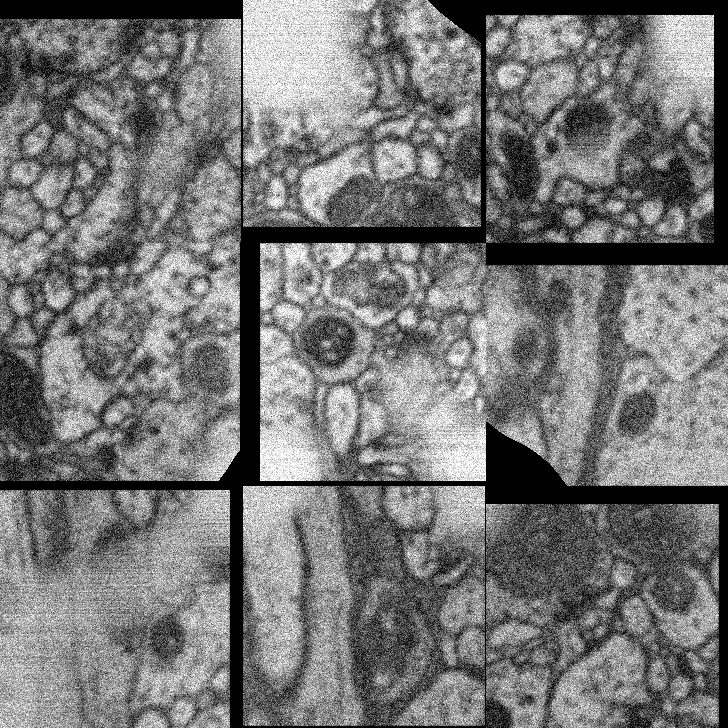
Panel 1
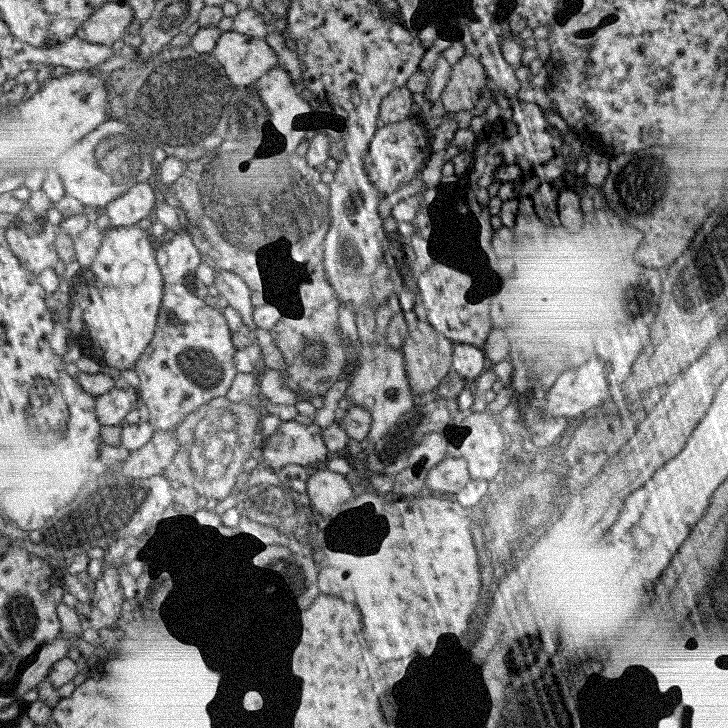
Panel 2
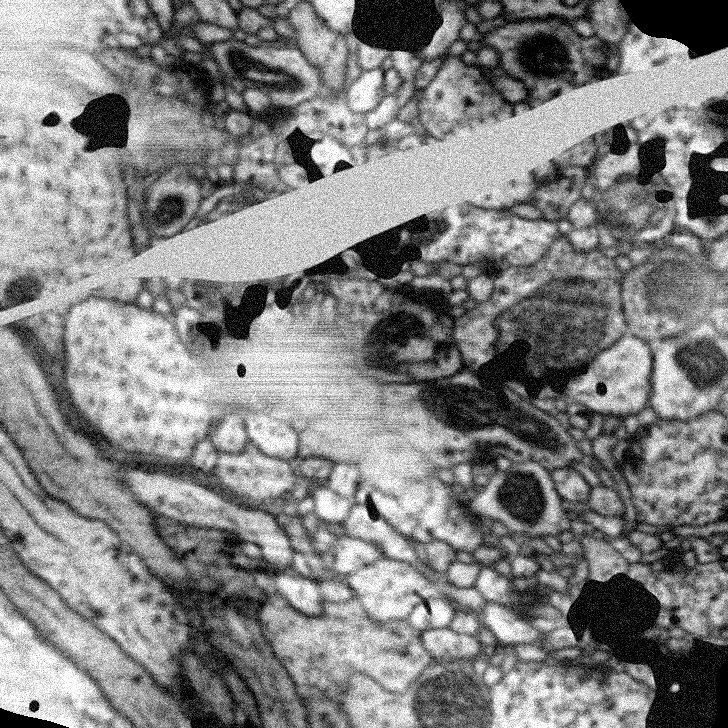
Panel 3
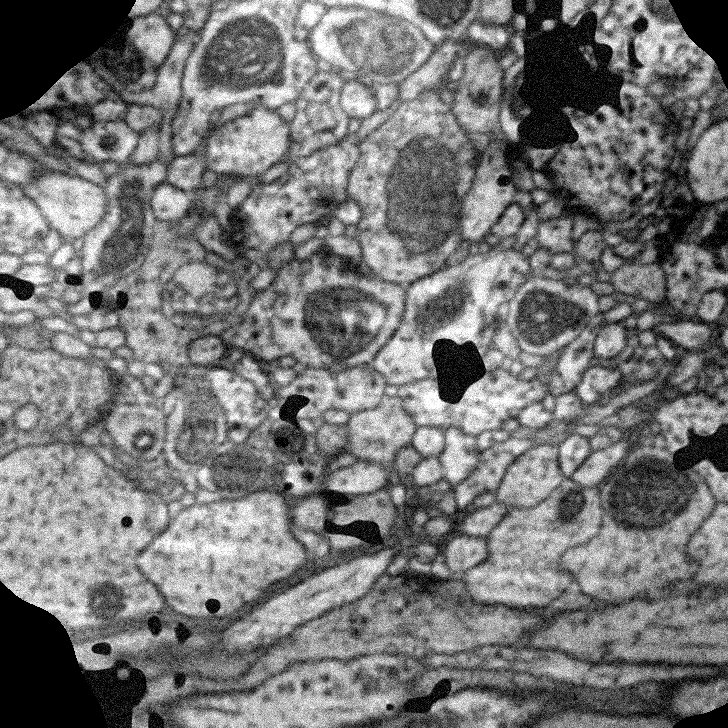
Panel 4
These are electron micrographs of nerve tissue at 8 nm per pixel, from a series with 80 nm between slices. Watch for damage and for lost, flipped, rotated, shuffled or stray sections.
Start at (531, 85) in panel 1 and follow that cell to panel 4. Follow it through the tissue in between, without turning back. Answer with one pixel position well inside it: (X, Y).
(376, 434)

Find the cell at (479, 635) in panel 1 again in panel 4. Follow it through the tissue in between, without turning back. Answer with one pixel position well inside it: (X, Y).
(313, 512)

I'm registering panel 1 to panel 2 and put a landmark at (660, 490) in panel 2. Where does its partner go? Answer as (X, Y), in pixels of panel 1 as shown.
(289, 543)

